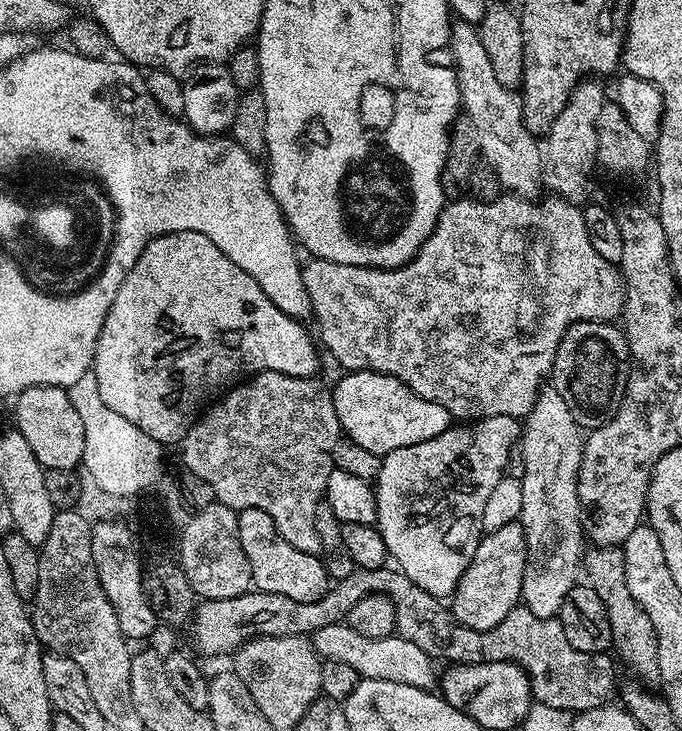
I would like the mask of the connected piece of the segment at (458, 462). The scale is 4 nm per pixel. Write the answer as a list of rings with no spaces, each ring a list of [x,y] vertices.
[[[495,415],[494,418],[453,425],[436,438],[414,446],[402,446],[381,459],[374,481],[378,502],[375,525],[386,542],[395,567],[407,574],[410,582],[441,598],[451,597],[456,591],[466,566],[470,566],[474,558],[474,550],[480,545],[483,507],[504,475],[510,452],[513,453],[521,434],[522,426],[517,417]]]

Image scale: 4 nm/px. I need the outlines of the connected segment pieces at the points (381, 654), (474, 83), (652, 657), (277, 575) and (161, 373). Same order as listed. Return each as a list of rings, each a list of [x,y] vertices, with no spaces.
[[[347,622],[322,626],[310,636],[312,646],[321,661],[347,662],[351,668],[365,680],[385,680],[386,682],[402,682],[406,686],[418,686],[431,689],[438,680],[438,668],[433,657],[418,650],[414,642],[402,638],[398,634],[386,638],[366,638],[358,634]]]
[[[460,26],[453,31],[451,52],[451,63],[460,86],[462,112],[474,122],[474,130],[478,130],[483,163],[494,170],[505,193],[525,198],[539,197],[542,192],[542,148],[536,145],[534,133],[524,125],[519,95],[498,82],[494,66],[490,66],[490,58],[486,58],[486,49],[471,27]]]
[[[589,547],[582,556],[582,576],[594,590],[594,594],[602,598],[602,606],[606,606],[606,618],[610,618],[612,631],[612,648],[618,660],[620,655],[619,663],[624,663],[640,679],[637,681],[641,685],[659,685],[658,634],[654,634],[654,622],[650,622],[646,610],[642,610],[642,606],[638,606],[634,599],[634,594],[630,594],[630,586],[626,586],[626,558],[623,547]]]
[[[241,508],[236,517],[238,538],[242,541],[242,550],[246,550],[246,562],[250,562],[253,585],[259,591],[282,594],[286,598],[294,598],[294,602],[314,602],[328,593],[330,577],[325,561],[320,556],[298,550],[298,546],[290,546],[266,510]]]
[[[171,232],[165,236],[156,236],[148,243],[146,250],[142,250],[138,262],[134,262],[134,270],[130,270],[130,274],[126,274],[126,282],[122,282],[122,286],[118,286],[118,294],[114,294],[114,302],[106,314],[106,322],[102,322],[102,332],[98,334],[96,353],[92,359],[90,371],[96,375],[96,385],[98,394],[102,394],[102,402],[106,402],[106,406],[110,406],[110,410],[114,410],[114,414],[122,414],[122,418],[126,418],[126,422],[134,422],[134,426],[138,426],[138,430],[150,434],[150,438],[157,440],[161,446],[179,445],[201,413],[217,397],[241,383],[249,374],[281,372],[291,376],[315,377],[317,375],[316,367],[320,364],[320,356],[316,353],[317,345],[314,340],[314,345],[312,345],[312,340],[308,337],[308,332],[304,327],[305,325],[301,321],[282,314],[282,310],[278,310],[278,306],[274,306],[274,302],[270,302],[270,298],[262,290],[262,286],[258,286],[258,282],[254,278],[250,278],[250,274],[246,270],[242,270],[234,262],[230,262],[230,258],[226,258],[226,254],[222,254],[222,250],[218,250],[218,246],[214,246],[214,242],[210,242],[210,238],[206,234]]]

